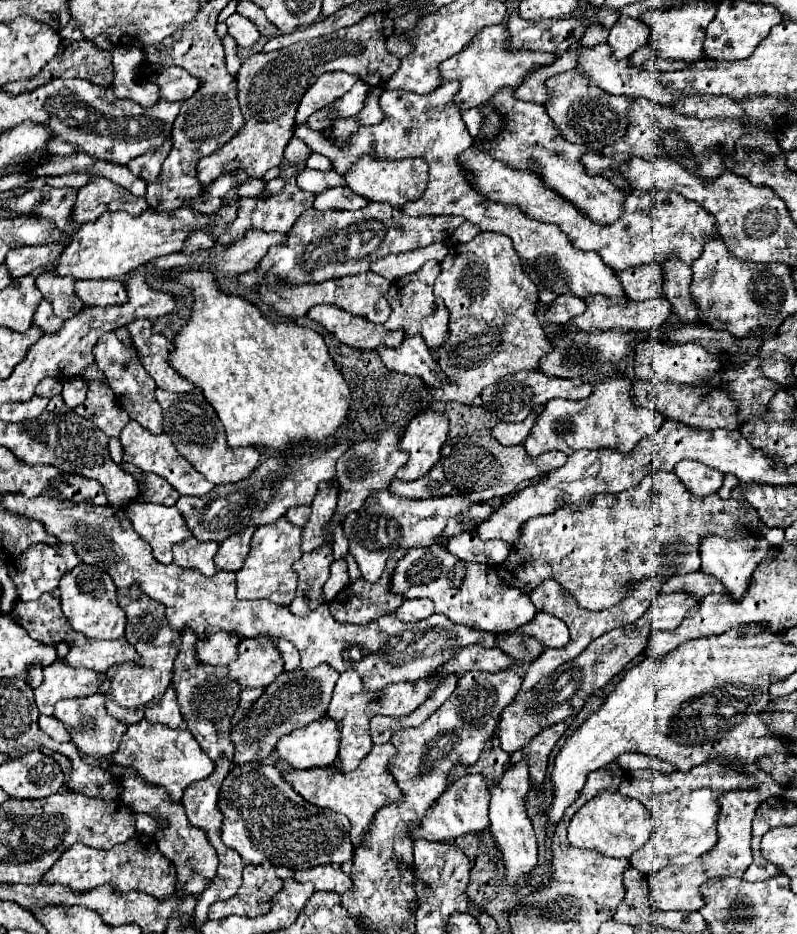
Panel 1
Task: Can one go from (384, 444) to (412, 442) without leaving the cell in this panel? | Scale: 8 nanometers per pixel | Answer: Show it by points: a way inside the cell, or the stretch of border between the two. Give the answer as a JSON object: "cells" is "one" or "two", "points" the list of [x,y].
{"cells":"two","points":[[395,477],[398,468],[400,468],[400,466],[403,466],[408,461],[408,455],[399,447],[400,440],[403,438],[403,430]]}

